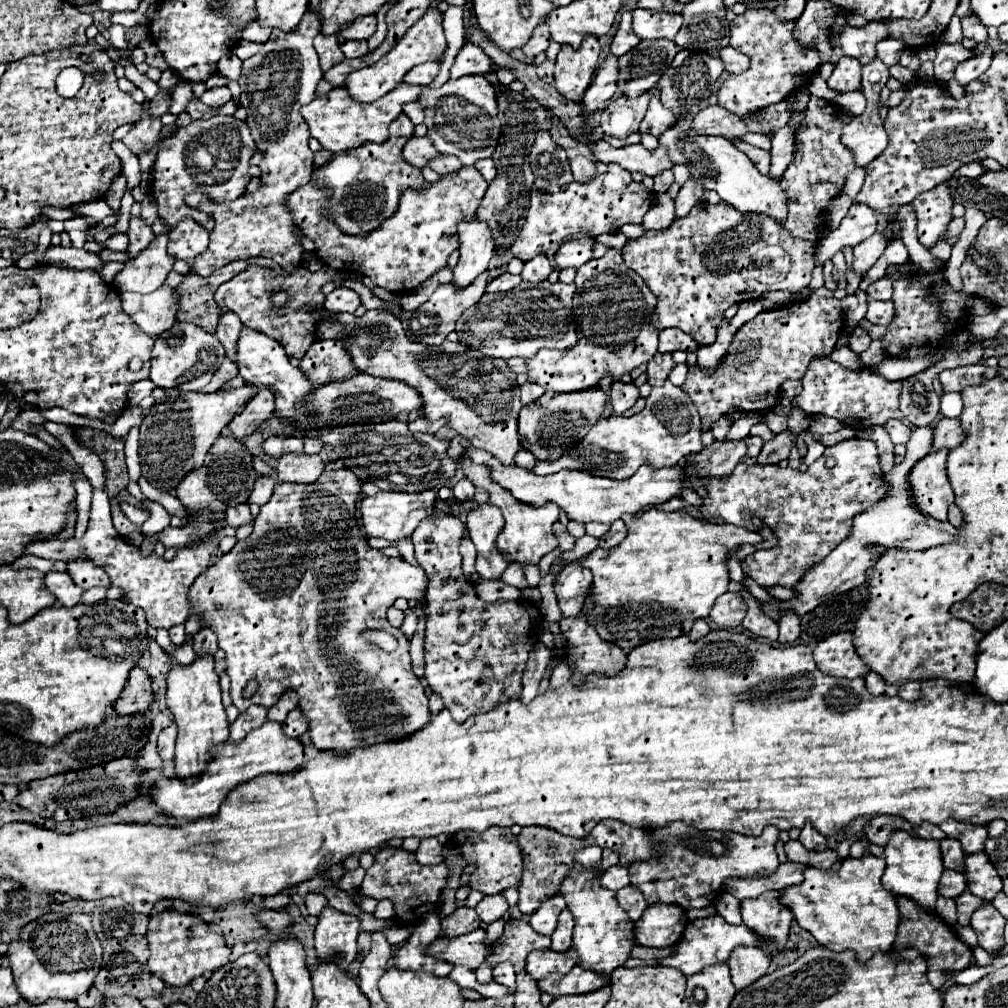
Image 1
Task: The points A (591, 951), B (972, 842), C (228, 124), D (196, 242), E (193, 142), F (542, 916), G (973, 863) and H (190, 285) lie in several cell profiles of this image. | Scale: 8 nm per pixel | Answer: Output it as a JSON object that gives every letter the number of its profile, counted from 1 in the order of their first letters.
{"A":1,"B":2,"C":3,"D":4,"E":3,"F":5,"G":6,"H":7}

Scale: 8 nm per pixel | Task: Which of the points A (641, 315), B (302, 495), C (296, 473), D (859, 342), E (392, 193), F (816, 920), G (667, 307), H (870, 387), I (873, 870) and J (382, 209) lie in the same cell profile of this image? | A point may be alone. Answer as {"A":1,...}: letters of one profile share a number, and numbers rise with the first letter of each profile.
{"A":1,"B":2,"C":3,"D":4,"E":5,"F":6,"G":7,"H":8,"I":6,"J":5}

